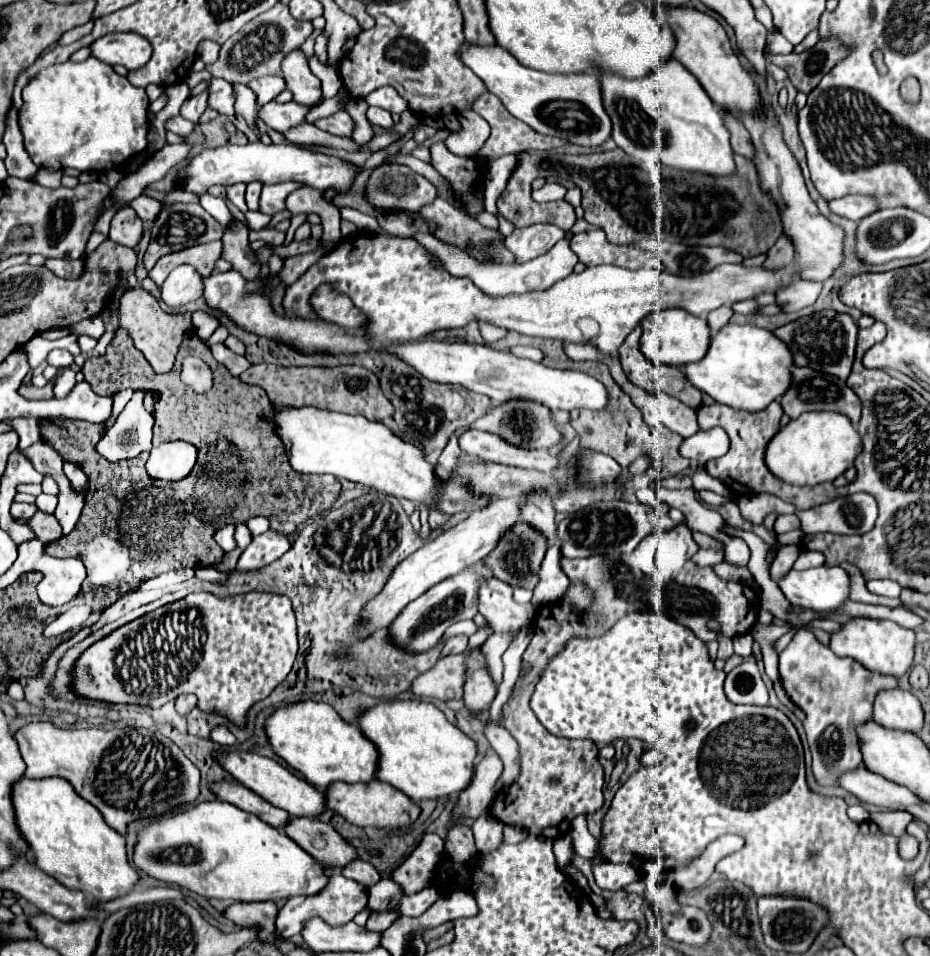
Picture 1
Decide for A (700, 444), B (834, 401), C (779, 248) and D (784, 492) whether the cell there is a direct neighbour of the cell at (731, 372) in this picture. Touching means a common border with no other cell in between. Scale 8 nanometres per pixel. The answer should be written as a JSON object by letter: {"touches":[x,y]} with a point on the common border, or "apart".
{"A":"apart","B":{"touches":[789,381]},"C":"apart","D":{"touches":[745,410]}}

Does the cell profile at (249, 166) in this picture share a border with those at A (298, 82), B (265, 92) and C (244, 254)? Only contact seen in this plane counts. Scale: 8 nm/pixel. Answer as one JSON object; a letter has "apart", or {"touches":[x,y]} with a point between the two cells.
{"A":"apart","B":"apart","C":"apart"}

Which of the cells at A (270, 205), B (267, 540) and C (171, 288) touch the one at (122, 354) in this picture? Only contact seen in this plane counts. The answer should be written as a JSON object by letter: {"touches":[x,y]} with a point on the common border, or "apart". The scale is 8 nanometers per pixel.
{"A":"apart","B":{"touches":[278,530]},"C":"apart"}

